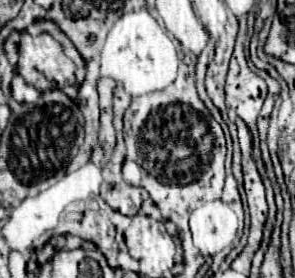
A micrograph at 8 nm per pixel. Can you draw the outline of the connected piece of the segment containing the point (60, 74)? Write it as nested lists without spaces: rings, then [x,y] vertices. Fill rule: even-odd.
[[[21,33],[17,73],[37,91],[63,89],[65,85],[75,85],[75,63],[65,55],[63,47],[49,33],[41,33],[37,37],[31,37],[29,33]]]

